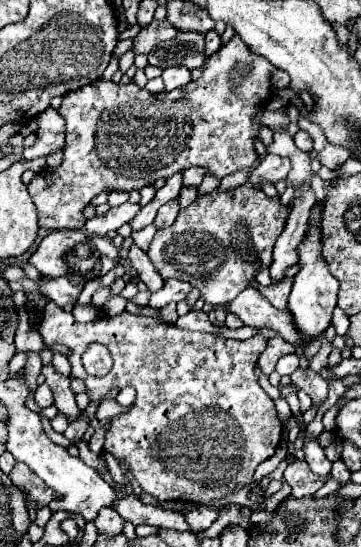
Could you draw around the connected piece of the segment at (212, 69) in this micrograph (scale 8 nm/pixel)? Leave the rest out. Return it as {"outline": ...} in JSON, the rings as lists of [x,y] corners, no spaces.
{"outline":[[[234,34],[218,52],[208,56],[204,72],[196,82],[172,92],[150,94],[146,88],[138,88],[134,80],[126,86],[98,80],[66,94],[58,110],[66,120],[64,160],[52,172],[46,170],[44,176],[42,172],[36,174],[28,184],[28,192],[38,210],[38,226],[44,230],[80,230],[86,222],[84,208],[100,192],[140,190],[154,184],[158,178],[170,178],[190,166],[202,166],[206,168],[206,174],[214,174],[216,178],[258,166],[260,158],[254,150],[254,142],[262,124],[256,118],[268,110],[266,104],[272,98],[272,72],[274,66],[264,56],[254,54],[240,36]]]}

